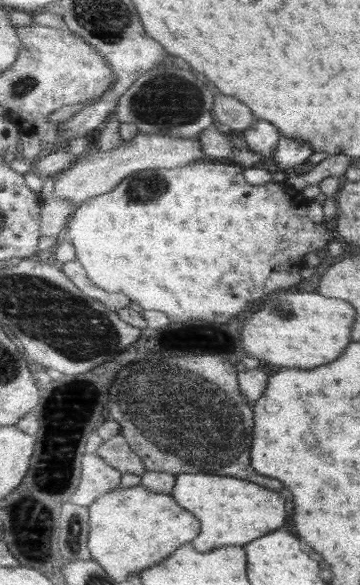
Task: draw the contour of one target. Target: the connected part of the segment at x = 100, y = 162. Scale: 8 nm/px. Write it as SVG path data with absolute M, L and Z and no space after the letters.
M157 134L136 135L129 141L120 140L114 150L96 152L79 159L69 169L53 177L53 195L71 200L77 207L94 197L102 196L118 187L131 174L148 169L175 169L197 160L207 159L203 144L197 137L176 138Z

